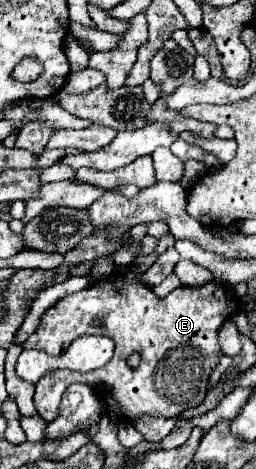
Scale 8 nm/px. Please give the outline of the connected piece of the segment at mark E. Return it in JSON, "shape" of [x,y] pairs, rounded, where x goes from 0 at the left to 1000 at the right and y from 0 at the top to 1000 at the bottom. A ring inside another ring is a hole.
{"shape":[[[453,582],[375,599],[328,620],[242,633],[172,663],[156,693],[102,723],[94,744],[148,744],[227,761],[258,753],[297,719],[414,714],[453,736],[445,761],[406,783],[352,795],[273,787],[180,795],[156,817],[141,817],[133,838],[148,885],[180,898],[211,898],[227,889],[242,838],[281,817],[430,825],[438,846],[469,859],[469,881],[500,898],[523,898],[563,881],[688,889],[727,872],[773,868],[805,846],[813,804],[867,753],[852,736],[852,697],[922,667],[922,655],[930,642],[852,603],[805,603],[789,612],[711,608],[641,638],[617,638],[570,608],[492,603],[484,591]],[[375,676],[406,684],[398,697],[359,697],[359,680]],[[516,753],[547,757],[547,778],[531,787],[492,774]]]}

